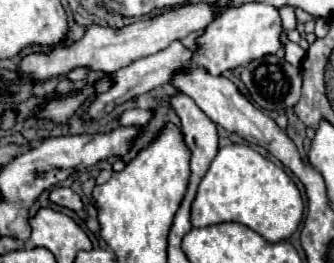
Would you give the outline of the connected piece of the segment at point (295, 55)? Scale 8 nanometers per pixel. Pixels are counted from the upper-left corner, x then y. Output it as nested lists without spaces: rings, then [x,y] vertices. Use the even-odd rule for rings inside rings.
[[[289,41],[287,44],[285,44],[283,48],[285,51],[284,59],[287,62],[290,62],[290,64],[300,67],[306,55],[306,51],[304,51],[299,44],[292,41]]]

